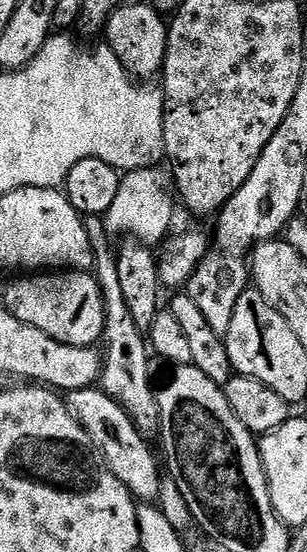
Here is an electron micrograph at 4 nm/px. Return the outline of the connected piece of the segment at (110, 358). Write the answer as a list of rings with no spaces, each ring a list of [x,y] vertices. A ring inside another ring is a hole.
[[[103,216],[87,217],[84,223],[89,243],[94,250],[101,251],[97,254],[92,270],[98,279],[104,299],[104,331],[102,332],[104,356],[100,388],[116,404],[125,407],[127,415],[132,419],[132,423],[136,423],[140,432],[144,435],[157,434],[162,416],[158,413],[158,399],[152,388],[152,361],[148,356],[147,338],[144,336],[143,329],[136,327],[136,319],[132,319],[132,311],[128,311],[128,303],[124,303],[124,291],[120,288],[120,271],[116,271],[114,262],[116,253],[113,248],[106,249],[110,245],[111,238],[106,231],[105,218]],[[102,249],[106,250],[102,253]]]

